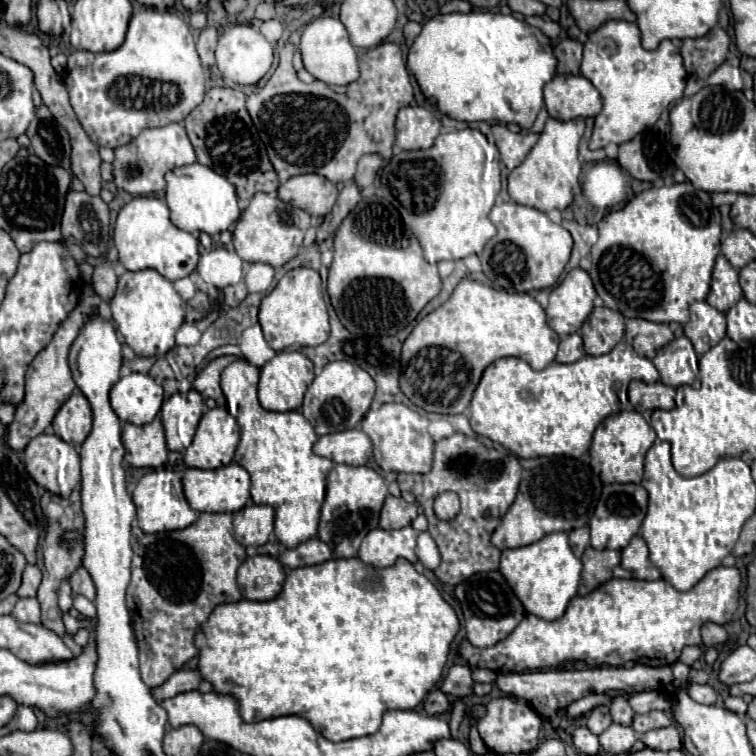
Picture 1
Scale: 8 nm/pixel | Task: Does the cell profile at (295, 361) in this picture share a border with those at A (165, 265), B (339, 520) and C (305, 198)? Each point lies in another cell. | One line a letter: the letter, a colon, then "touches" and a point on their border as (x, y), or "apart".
A: apart
B: apart
C: apart

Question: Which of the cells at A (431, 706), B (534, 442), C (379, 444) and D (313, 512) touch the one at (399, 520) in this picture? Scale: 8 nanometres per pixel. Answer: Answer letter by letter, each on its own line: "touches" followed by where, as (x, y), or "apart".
A: apart
B: apart
C: apart
D: apart

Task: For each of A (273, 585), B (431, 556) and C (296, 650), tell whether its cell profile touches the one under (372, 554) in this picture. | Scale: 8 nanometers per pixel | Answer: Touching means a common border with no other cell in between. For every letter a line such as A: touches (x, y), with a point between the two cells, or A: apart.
A: apart
B: touches (415, 548)
C: touches (384, 566)

